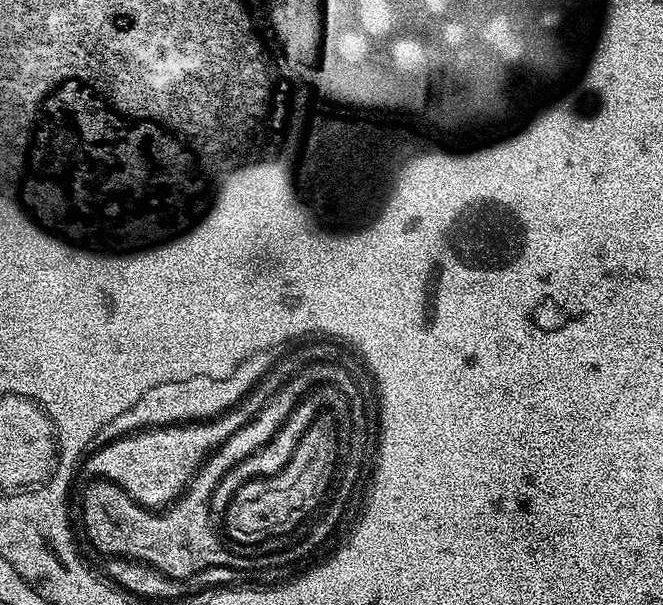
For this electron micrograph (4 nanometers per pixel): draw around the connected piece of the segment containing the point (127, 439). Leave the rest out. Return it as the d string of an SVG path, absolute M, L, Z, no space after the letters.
M269 374L261 378L236 403L235 408L222 412L211 420L185 422L175 426L149 426L109 439L83 461L82 472L88 478L114 482L119 491L138 501L144 508L163 510L184 494L185 488L192 483L193 476L205 460L222 446L222 442L226 442L226 438L230 438L230 434L234 434L234 430L242 430L246 422L253 420L281 386L282 380L275 374Z

